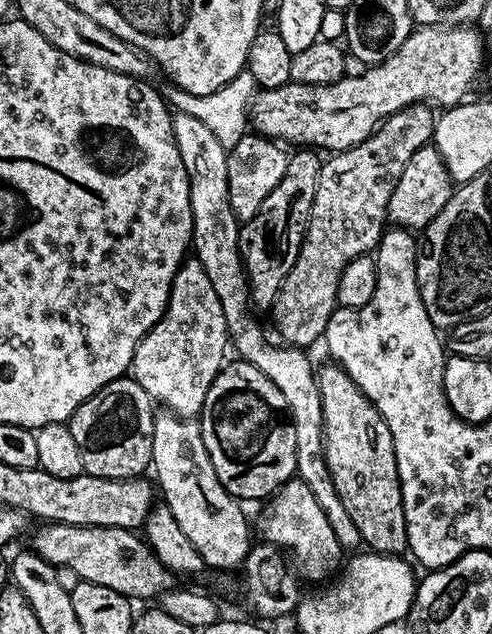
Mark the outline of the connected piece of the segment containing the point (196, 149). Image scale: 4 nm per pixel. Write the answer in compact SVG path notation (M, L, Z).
M177 112L173 116L173 133L179 146L179 158L183 158L183 166L189 179L193 219L191 252L203 266L203 270L207 270L207 278L211 278L211 286L215 286L215 294L219 294L219 306L223 306L232 347L237 347L236 355L240 359L248 360L260 372L267 374L267 378L271 378L271 382L279 386L279 394L287 398L289 419L295 426L296 475L303 482L307 482L307 486L311 486L311 492L318 499L319 506L323 506L323 514L327 514L327 522L331 522L331 530L335 530L335 538L339 538L342 549L357 547L360 549L363 541L359 534L359 526L351 522L351 514L347 514L343 498L339 498L335 482L331 480L331 470L327 470L323 402L319 398L315 364L305 357L308 355L300 348L282 346L280 343L272 344L265 337L260 322L253 317L249 278L245 275L245 263L241 260L239 250L241 229L235 210L231 210L231 198L227 194L229 153L219 142L219 138L215 138L215 134L211 134L211 130L207 130L207 126L199 122L199 118L191 118L191 114Z

